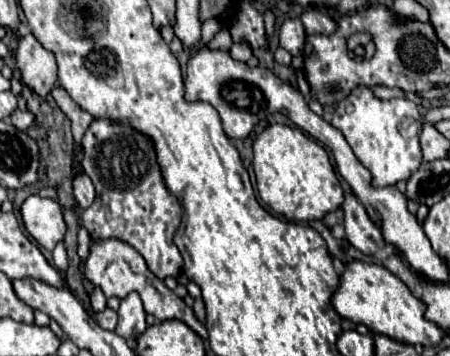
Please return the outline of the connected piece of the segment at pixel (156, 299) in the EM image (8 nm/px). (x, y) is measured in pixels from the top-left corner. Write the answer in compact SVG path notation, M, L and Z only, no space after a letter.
M105 239L105 243L93 243L91 241L91 253L89 259L85 263L85 277L97 285L105 297L119 297L125 299L129 293L139 293L143 307L149 315L153 315L159 321L165 319L179 319L185 321L199 337L207 339L207 329L197 321L195 313L187 307L187 315L185 315L185 303L181 297L177 297L171 289L167 289L147 267L145 259L141 259L141 253L133 247L129 247L127 243L121 243L119 239Z

